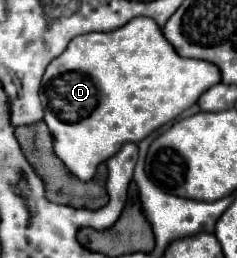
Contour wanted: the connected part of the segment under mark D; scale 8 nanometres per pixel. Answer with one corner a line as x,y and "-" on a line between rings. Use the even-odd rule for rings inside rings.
133,17
127,25
115,31
75,37
69,47
49,63
41,83
41,103
45,111
43,121
53,135
57,157
75,177
89,181
95,175
97,165
115,155
123,143
143,141
151,131
173,121
177,115
197,103
201,93
219,81
219,67
201,59
179,57
151,17

